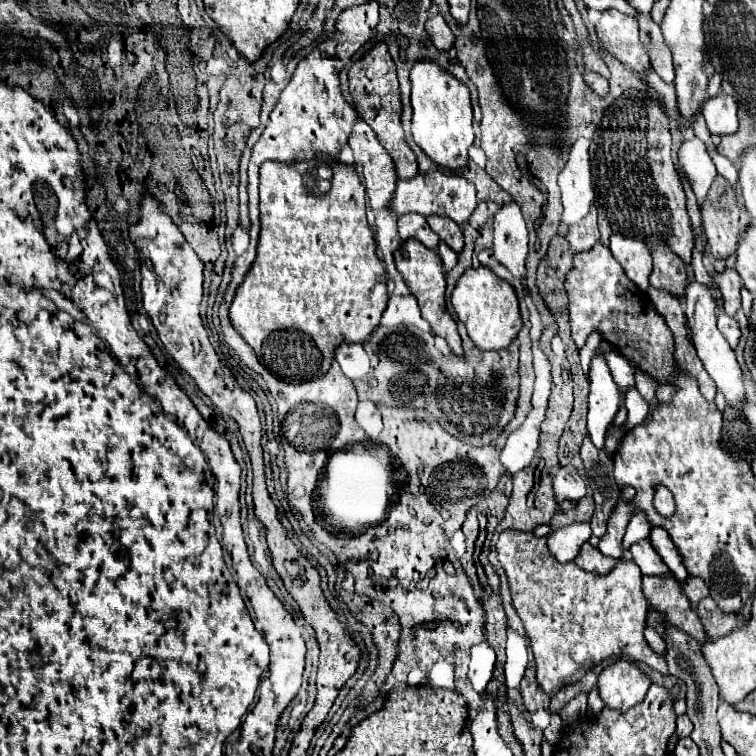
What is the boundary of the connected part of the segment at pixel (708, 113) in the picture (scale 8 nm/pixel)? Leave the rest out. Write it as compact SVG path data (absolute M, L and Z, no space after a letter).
M725 93L709 97L703 105L703 117L713 135L733 135L737 131L737 101Z

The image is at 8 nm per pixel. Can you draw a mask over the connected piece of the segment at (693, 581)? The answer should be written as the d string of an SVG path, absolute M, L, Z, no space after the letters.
M687 577L687 580L681 585L681 589L693 605L697 605L701 599L705 599L709 595L707 585L699 577Z

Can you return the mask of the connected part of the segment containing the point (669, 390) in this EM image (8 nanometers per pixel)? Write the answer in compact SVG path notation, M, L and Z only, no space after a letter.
M663 383L663 385L657 387L657 401L659 401L659 403L671 401L673 395L675 395L675 385L673 385L673 383Z

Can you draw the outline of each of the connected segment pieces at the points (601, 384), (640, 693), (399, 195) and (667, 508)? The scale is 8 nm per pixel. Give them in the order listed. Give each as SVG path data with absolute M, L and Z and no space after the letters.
M601 353L591 359L589 367L589 411L587 411L587 431L597 449L603 449L605 431L613 423L623 397L619 385L615 383L611 369L605 365Z
M617 661L605 667L597 681L603 703L609 709L617 709L621 713L639 705L649 685L649 677L631 661Z
M429 171L409 181L397 181L397 189L391 197L389 207L395 215L405 215L411 211L421 215L443 215L451 217L457 225L463 225L469 219L469 215L475 211L477 199L475 199L475 187L465 177L447 175L441 171Z
M657 485L655 487L655 509L663 515L663 517L671 517L675 513L675 499L673 493L665 487L665 485Z

